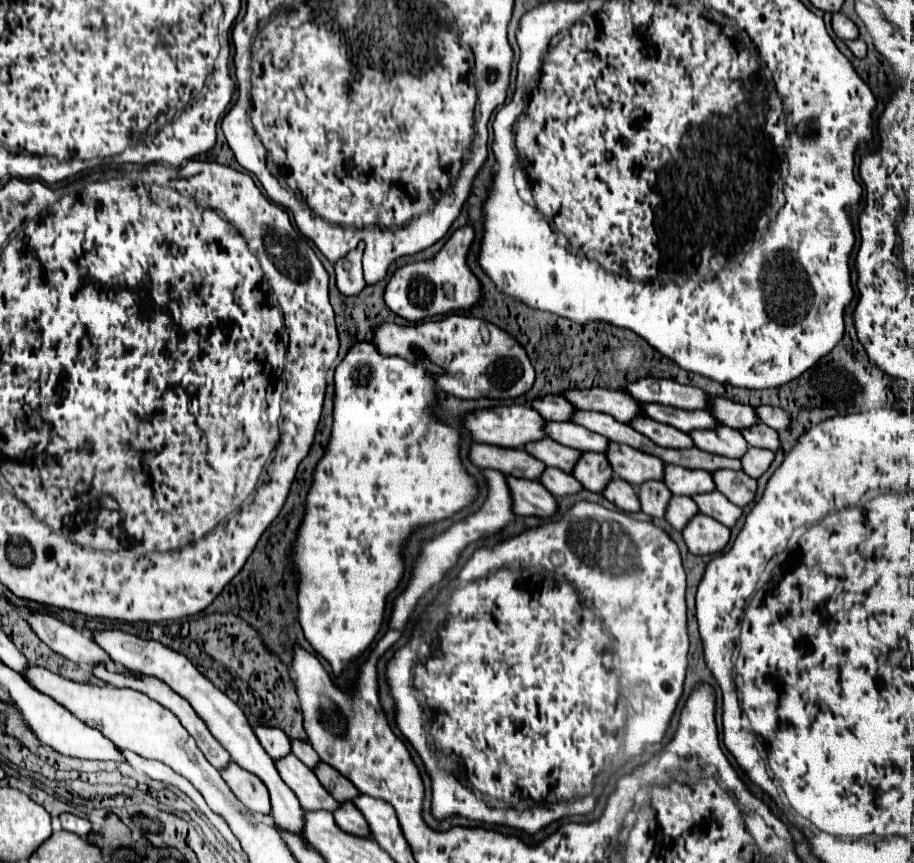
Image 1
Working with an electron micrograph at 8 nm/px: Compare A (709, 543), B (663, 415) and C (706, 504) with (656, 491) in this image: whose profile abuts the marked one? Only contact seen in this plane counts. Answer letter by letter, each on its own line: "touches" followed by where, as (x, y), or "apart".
A: apart
B: apart
C: apart

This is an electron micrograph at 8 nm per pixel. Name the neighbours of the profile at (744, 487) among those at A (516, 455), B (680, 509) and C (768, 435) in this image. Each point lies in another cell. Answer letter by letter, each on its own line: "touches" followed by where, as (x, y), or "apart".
A: apart
B: apart
C: apart

